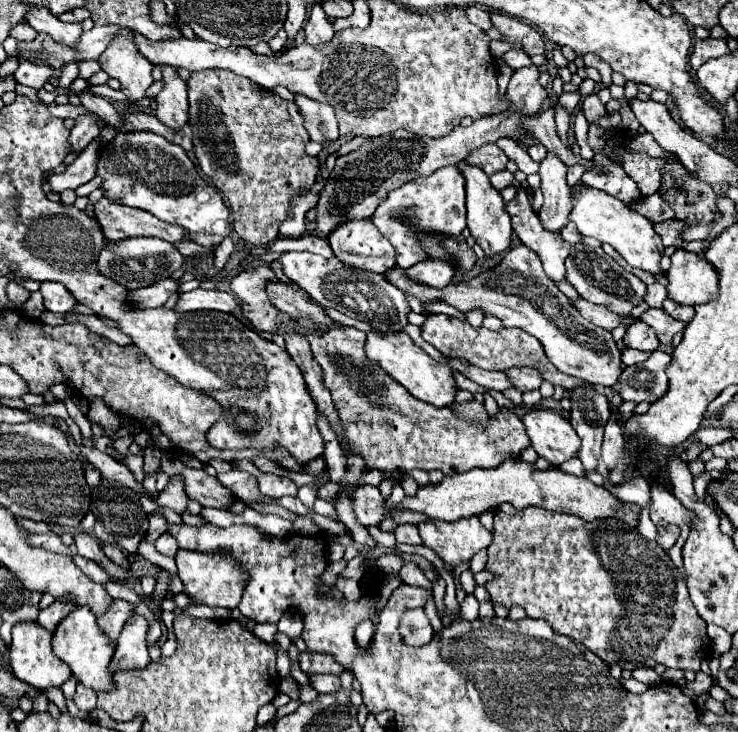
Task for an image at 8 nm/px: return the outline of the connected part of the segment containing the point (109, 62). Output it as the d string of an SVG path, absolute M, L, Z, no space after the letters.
M123 28L111 46L101 54L99 64L111 78L121 82L121 92L129 102L143 100L153 84L153 64L137 50L127 28Z

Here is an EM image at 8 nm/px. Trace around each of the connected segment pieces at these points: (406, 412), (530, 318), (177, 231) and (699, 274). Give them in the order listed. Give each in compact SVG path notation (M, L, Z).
M269 280L267 296L271 304L291 316L291 320L315 320L319 330L323 330L321 336L307 332L305 338L323 370L325 388L333 396L335 410L343 424L343 436L347 436L347 448L367 460L367 470L379 470L387 478L407 476L413 470L441 470L451 476L471 468L495 468L505 458L517 458L519 452L531 444L523 422L507 408L501 408L489 426L481 428L459 420L451 408L435 408L415 400L399 382L365 358L365 332L331 320L293 280Z
M523 244L509 250L507 256L503 256L501 262L487 272L481 272L479 276L457 284L451 282L445 288L431 288L427 284L411 282L407 272L401 268L391 268L391 272L385 272L385 278L401 292L419 296L423 304L443 300L449 306L457 308L461 314L481 310L483 316L495 316L507 328L515 326L525 330L543 344L547 358L569 376L603 386L615 386L621 376L621 352L611 338L611 332L583 318L571 300L553 284L551 278L547 278L539 256Z
M105 196L95 202L95 216L107 240L125 240L131 236L157 236L171 244L187 240L183 228L165 224L149 212L113 202Z
M675 250L671 262L667 270L667 292L675 302L697 306L715 298L715 292L719 292L719 278L715 266L709 264L707 258L695 252Z

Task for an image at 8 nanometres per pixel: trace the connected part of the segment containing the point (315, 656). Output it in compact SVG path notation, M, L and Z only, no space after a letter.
M309 650L301 654L299 666L309 676L313 676L313 674L333 674L333 676L341 676L345 672L345 668L341 664L337 664L331 654L309 652Z

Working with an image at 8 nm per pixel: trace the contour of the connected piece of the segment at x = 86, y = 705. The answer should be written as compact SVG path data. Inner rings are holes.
M77 682L75 704L77 704L77 708L79 708L81 712L89 712L89 710L93 710L95 704L97 704L97 694L95 694L95 690L91 690L91 688L83 686L81 682Z

